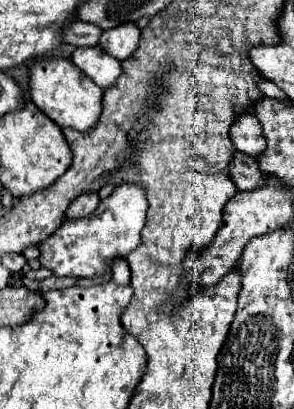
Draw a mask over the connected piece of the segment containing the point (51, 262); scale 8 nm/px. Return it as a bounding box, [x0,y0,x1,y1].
[39,184,147,278]

